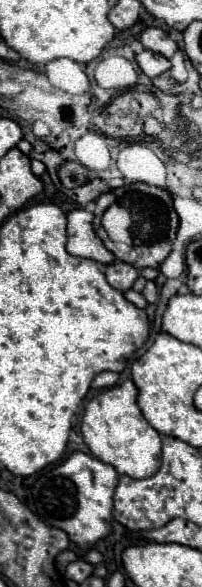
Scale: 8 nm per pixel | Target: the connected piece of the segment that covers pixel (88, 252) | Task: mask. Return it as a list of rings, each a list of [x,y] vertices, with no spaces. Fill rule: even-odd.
[[[76,208],[68,212],[68,244],[66,250],[72,256],[90,258],[100,264],[112,264],[114,254],[108,252],[102,244],[102,240],[96,236],[92,228],[92,214],[84,208]]]

